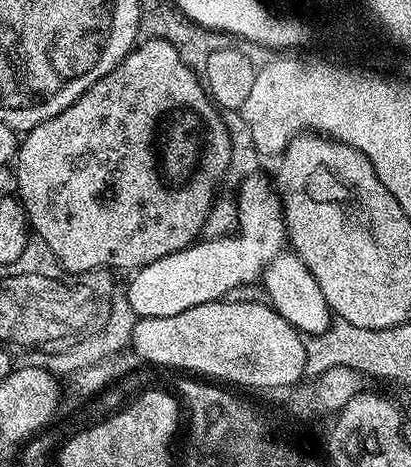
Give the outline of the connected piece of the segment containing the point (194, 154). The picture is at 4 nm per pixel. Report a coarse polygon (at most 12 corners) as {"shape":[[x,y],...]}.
{"shape":[[147,38],[21,136],[63,272],[189,247],[228,169],[200,75]]}

